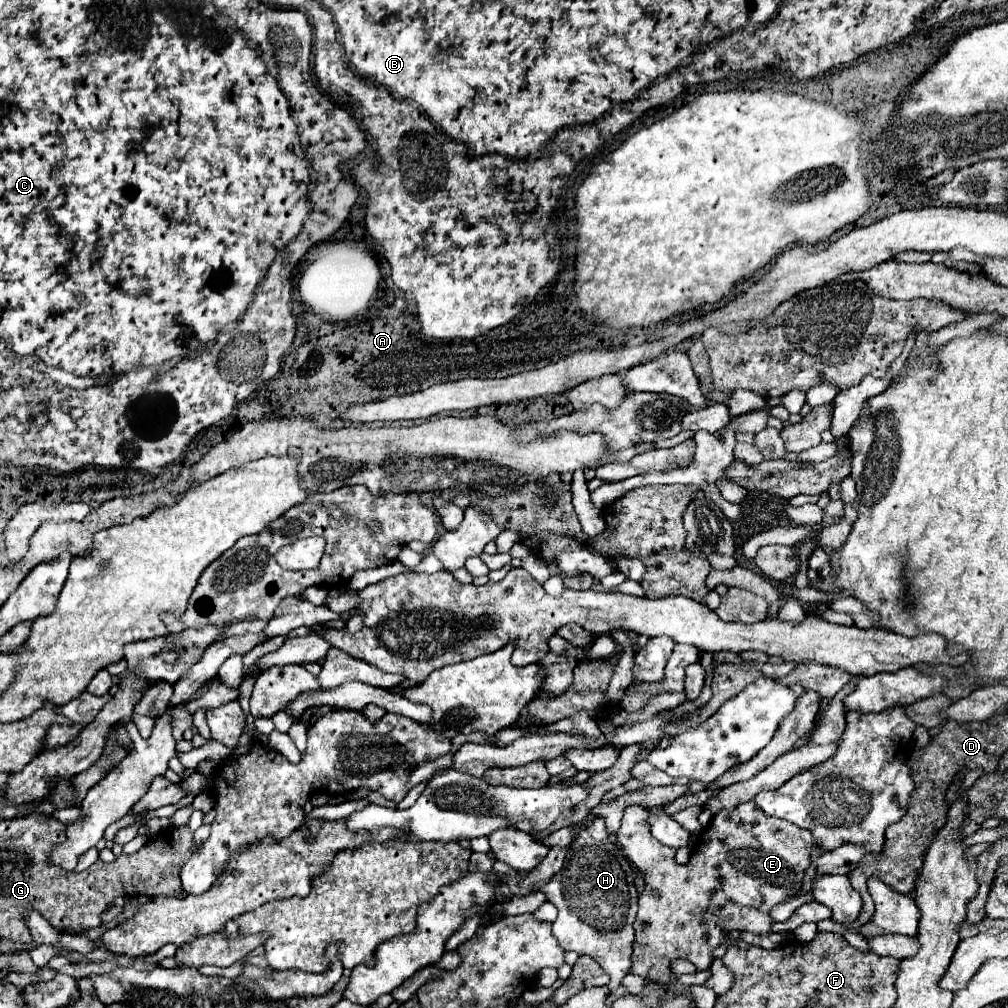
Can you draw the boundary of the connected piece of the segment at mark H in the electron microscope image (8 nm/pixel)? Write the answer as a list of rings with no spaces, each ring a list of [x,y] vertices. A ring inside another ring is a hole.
[[[595,818],[589,822],[569,846],[559,874],[555,874],[541,892],[545,892],[547,900],[559,910],[559,916],[553,922],[553,936],[559,946],[567,952],[587,954],[597,960],[611,978],[609,988],[617,988],[631,968],[631,942],[635,940],[633,920],[639,894],[623,850],[609,842],[603,820]]]

